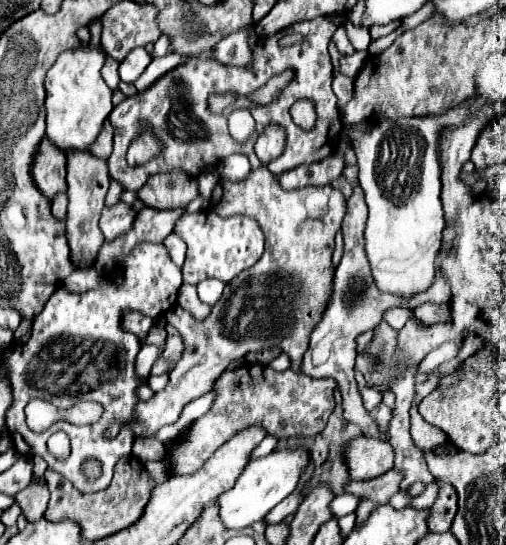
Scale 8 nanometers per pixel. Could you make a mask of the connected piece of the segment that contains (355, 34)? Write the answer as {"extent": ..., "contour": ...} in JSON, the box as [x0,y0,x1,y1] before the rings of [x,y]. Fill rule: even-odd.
{"extent":[342,20,370,50],"contour":[[[344,20],[342,22],[342,28],[346,30],[346,36],[350,40],[350,44],[358,50],[366,50],[370,46],[370,34],[366,28],[360,28],[360,26],[354,26],[350,20]]]}

